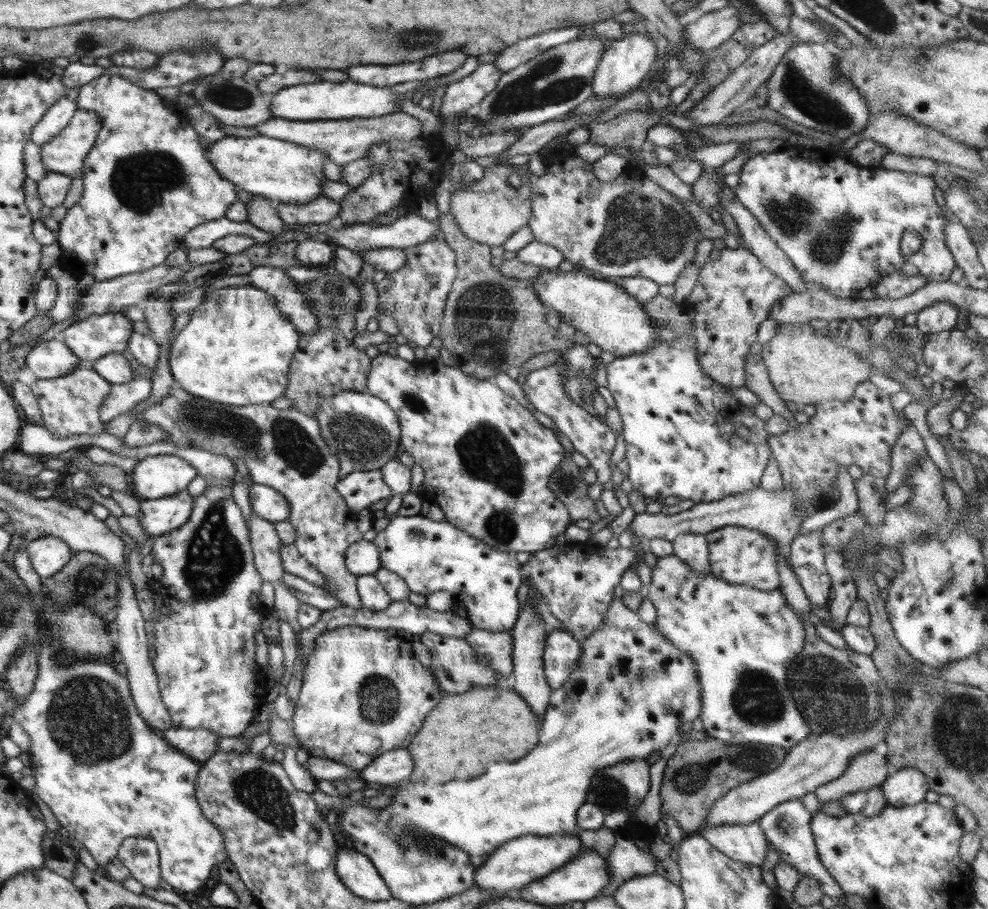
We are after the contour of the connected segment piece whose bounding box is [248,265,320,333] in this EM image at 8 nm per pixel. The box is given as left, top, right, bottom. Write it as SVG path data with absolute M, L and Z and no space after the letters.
M261 265L248 274L251 286L278 297L275 307L300 333L315 333L320 328L316 315L306 306L304 296L297 291L296 284L288 278L284 269Z

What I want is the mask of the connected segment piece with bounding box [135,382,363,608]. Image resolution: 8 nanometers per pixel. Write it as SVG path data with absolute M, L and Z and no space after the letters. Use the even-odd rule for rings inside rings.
M177 382L171 386L170 394L160 402L151 402L148 408L137 412L135 420L146 420L152 426L160 427L167 434L164 441L179 447L200 447L211 453L216 453L230 460L240 458L245 462L251 482L265 483L280 491L288 501L289 520L295 528L297 551L325 578L323 588L344 607L361 608L362 601L357 589L357 576L348 572L345 565L347 548L362 540L363 533L356 527L356 515L348 508L344 497L336 491L336 484L341 480L340 463L334 456L326 441L320 436L319 424L314 416L302 414L290 408L274 408L271 403L249 404L248 406L233 406L222 404L205 398L198 398L186 392Z

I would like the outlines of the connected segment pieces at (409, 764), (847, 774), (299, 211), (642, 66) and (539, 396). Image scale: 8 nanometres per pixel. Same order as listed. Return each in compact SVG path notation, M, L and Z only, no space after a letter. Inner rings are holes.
M395 749L378 756L367 768L359 771L365 782L377 782L392 786L394 782L408 780L414 769L414 761L407 749Z
M866 751L848 763L842 776L819 786L814 794L821 804L830 800L841 804L841 798L846 795L880 786L888 775L887 759L873 751Z
M320 196L306 204L275 203L275 210L286 225L326 224L342 212L342 205Z
M632 33L622 40L609 43L599 60L592 79L593 97L604 98L635 90L654 67L656 54L656 44L649 34Z
M556 360L555 363L525 375L521 389L524 391L524 396L527 396L528 402L531 402L536 410L549 416L552 422L556 424L556 428L562 431L566 438L570 438L574 450L583 454L589 460L589 466L592 466L597 472L596 480L605 487L609 486L611 469L608 463L616 444L613 430L606 426L600 418L594 417L588 411L579 407L567 395L563 387L563 378L565 378L565 366L561 360Z

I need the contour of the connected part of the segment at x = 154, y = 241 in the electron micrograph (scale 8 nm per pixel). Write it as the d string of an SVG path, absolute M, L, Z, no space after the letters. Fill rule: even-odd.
M105 72L80 87L78 109L97 112L103 121L95 146L85 159L82 199L60 220L58 244L62 250L59 263L76 280L86 275L95 282L116 279L148 271L165 263L170 252L180 250L192 228L226 217L236 197L236 185L222 178L205 155L212 144L200 136L176 102L170 106L154 89L140 88L132 81Z

